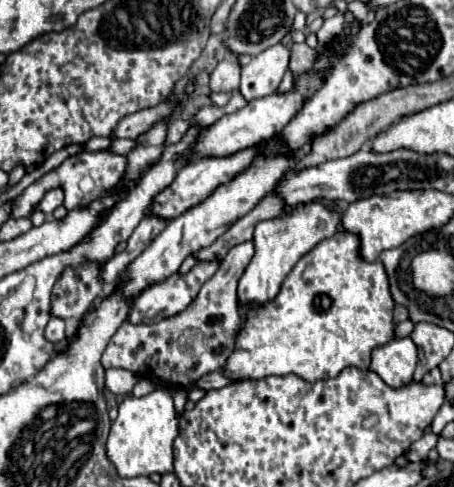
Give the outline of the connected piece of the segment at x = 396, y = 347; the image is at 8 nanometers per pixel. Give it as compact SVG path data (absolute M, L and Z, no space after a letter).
M394 338L372 352L370 370L376 372L388 386L402 388L412 382L418 362L418 350L410 338Z

